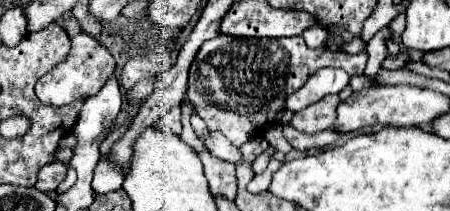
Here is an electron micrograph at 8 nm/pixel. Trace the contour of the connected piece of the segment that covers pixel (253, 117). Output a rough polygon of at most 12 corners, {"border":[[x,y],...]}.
{"border":[[217,36],[187,100],[233,146],[277,124],[321,68],[363,74],[367,52],[303,36]]}

